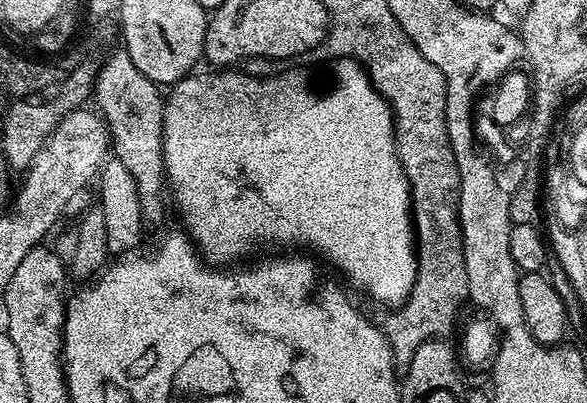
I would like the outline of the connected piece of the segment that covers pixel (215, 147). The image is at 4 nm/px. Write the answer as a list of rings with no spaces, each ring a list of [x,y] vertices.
[[[336,58],[333,59],[323,70],[286,70],[279,78],[253,78],[250,74],[237,74],[237,69],[226,68],[221,72],[210,72],[214,74],[198,74],[191,73],[182,79],[181,82],[173,83],[172,89],[169,91],[168,97],[165,99],[165,110],[163,112],[163,168],[165,170],[165,181],[168,183],[168,190],[174,193],[174,206],[178,209],[178,214],[182,217],[185,233],[189,234],[198,253],[202,255],[205,261],[211,264],[226,264],[222,262],[234,262],[237,258],[242,258],[249,252],[253,246],[258,246],[261,242],[267,242],[270,246],[311,246],[315,250],[313,253],[326,254],[326,258],[355,286],[358,290],[363,290],[370,298],[375,298],[378,302],[383,302],[387,308],[398,308],[413,290],[414,281],[417,278],[418,255],[416,253],[414,219],[412,217],[412,203],[410,200],[410,181],[406,178],[404,168],[398,159],[398,149],[394,143],[394,113],[390,111],[390,105],[386,103],[381,92],[374,87],[370,80],[369,74],[362,69],[359,62],[353,58]]]

